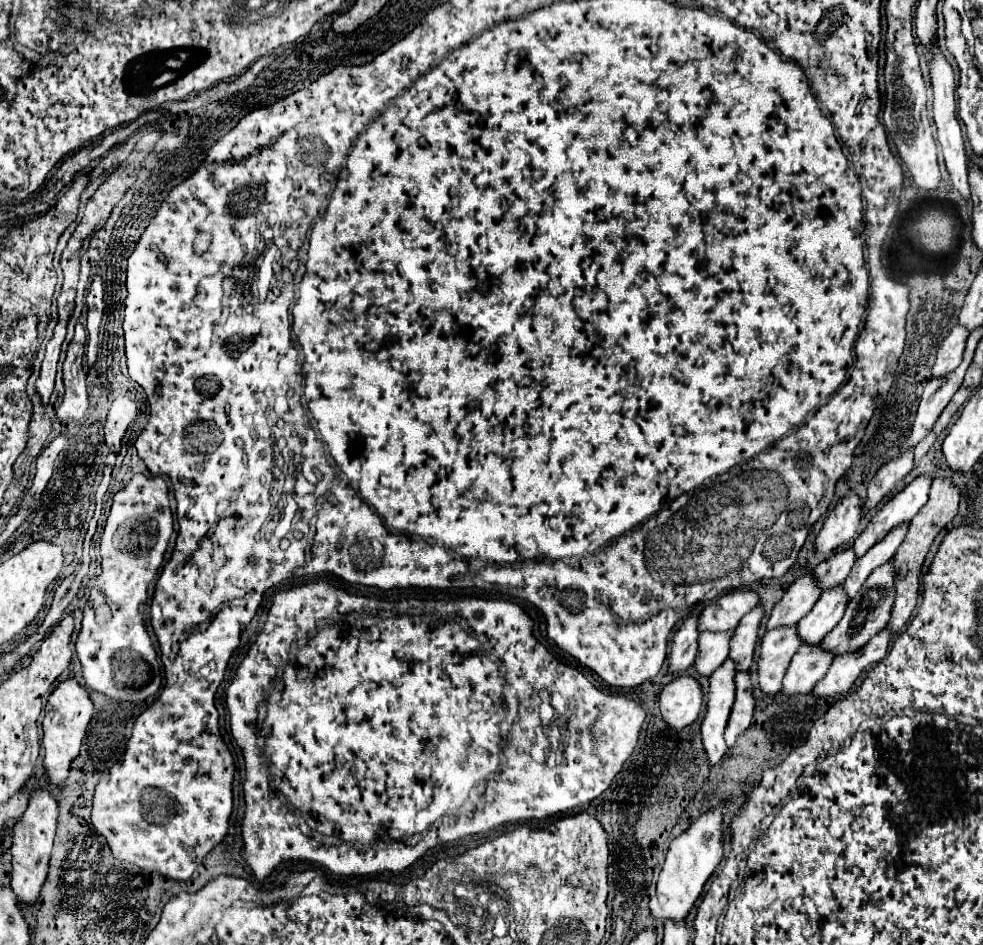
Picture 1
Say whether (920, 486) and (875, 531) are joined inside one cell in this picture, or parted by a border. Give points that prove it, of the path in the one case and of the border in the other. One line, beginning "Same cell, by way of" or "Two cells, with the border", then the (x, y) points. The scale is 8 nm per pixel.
Same cell, by way of (912, 489), (893, 516)

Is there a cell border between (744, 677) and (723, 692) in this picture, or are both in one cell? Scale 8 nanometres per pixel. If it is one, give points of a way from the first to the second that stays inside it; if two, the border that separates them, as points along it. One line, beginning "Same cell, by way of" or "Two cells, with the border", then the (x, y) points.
Two cells, with the border (729, 747), (726, 744), (725, 729), (735, 702), (735, 677), (737, 671)

